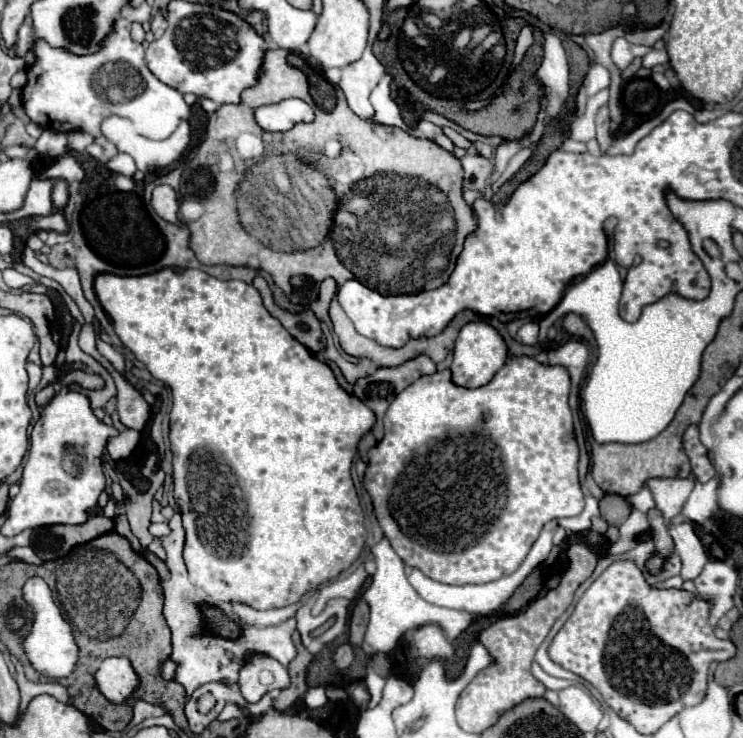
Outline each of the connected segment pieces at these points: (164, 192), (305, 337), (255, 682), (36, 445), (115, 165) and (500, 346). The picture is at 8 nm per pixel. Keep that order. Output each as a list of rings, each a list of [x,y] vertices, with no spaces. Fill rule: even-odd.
[[[160,185],[160,187],[154,189],[152,205],[154,205],[154,211],[162,219],[182,225],[180,219],[178,219],[178,199],[176,199],[176,193],[174,193],[174,189],[170,185]]]
[[[258,275],[254,279],[254,287],[258,289],[258,293],[262,295],[262,301],[264,301],[264,307],[268,309],[268,313],[272,317],[276,317],[284,329],[298,341],[302,343],[308,351],[312,353],[318,353],[322,349],[326,349],[326,341],[324,341],[324,333],[322,333],[322,327],[320,323],[316,321],[316,317],[310,313],[310,311],[304,311],[304,313],[288,313],[288,311],[282,311],[274,301],[272,301],[272,293],[268,289],[268,283]]]
[[[254,655],[240,671],[240,691],[248,703],[258,703],[272,689],[286,689],[290,677],[286,667],[282,667],[272,657]]]
[[[68,389],[60,391],[48,403],[48,407],[42,409],[42,417],[34,425],[28,461],[20,479],[20,493],[8,505],[2,533],[12,537],[28,527],[36,529],[58,523],[86,523],[90,511],[98,503],[100,493],[106,489],[106,477],[102,473],[102,451],[112,435],[118,435],[118,429],[98,421],[90,409],[90,401],[82,393],[70,393]],[[74,441],[76,447],[84,449],[78,449],[76,455],[72,455],[72,459],[80,461],[80,467],[84,467],[78,475],[70,475],[62,467],[64,451],[74,447]]]
[[[120,153],[116,159],[108,161],[108,163],[106,163],[106,167],[108,167],[108,169],[112,169],[114,173],[128,175],[128,177],[132,177],[132,175],[136,173],[136,163],[134,163],[134,159],[132,159],[130,155],[124,155],[124,153]]]
[[[484,321],[466,323],[460,329],[460,335],[458,335],[456,347],[454,347],[454,361],[450,367],[452,383],[458,387],[482,387],[492,381],[496,371],[506,363],[506,357],[508,357],[508,349],[504,345],[504,339],[492,325],[488,325]]]

